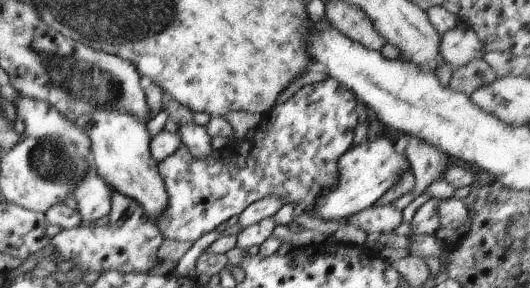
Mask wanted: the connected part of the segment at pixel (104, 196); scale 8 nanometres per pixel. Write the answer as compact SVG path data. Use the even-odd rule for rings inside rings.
M87 171L82 181L71 192L80 220L92 223L110 211L110 196L113 189L94 171Z

